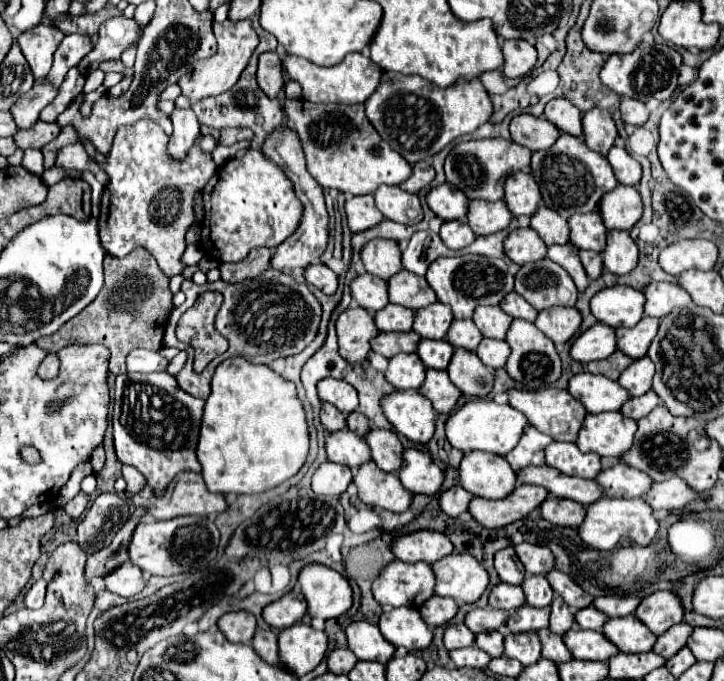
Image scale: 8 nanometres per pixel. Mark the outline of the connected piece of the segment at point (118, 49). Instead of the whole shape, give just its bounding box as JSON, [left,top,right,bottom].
[78,15,142,75]

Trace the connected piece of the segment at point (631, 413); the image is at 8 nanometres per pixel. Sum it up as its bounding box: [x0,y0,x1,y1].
[620,391,660,419]

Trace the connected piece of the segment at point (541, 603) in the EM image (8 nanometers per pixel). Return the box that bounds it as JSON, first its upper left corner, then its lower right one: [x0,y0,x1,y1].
[522,575,554,607]

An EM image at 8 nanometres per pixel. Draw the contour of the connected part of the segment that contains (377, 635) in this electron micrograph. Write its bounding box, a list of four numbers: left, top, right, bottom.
[346,621,396,665]

